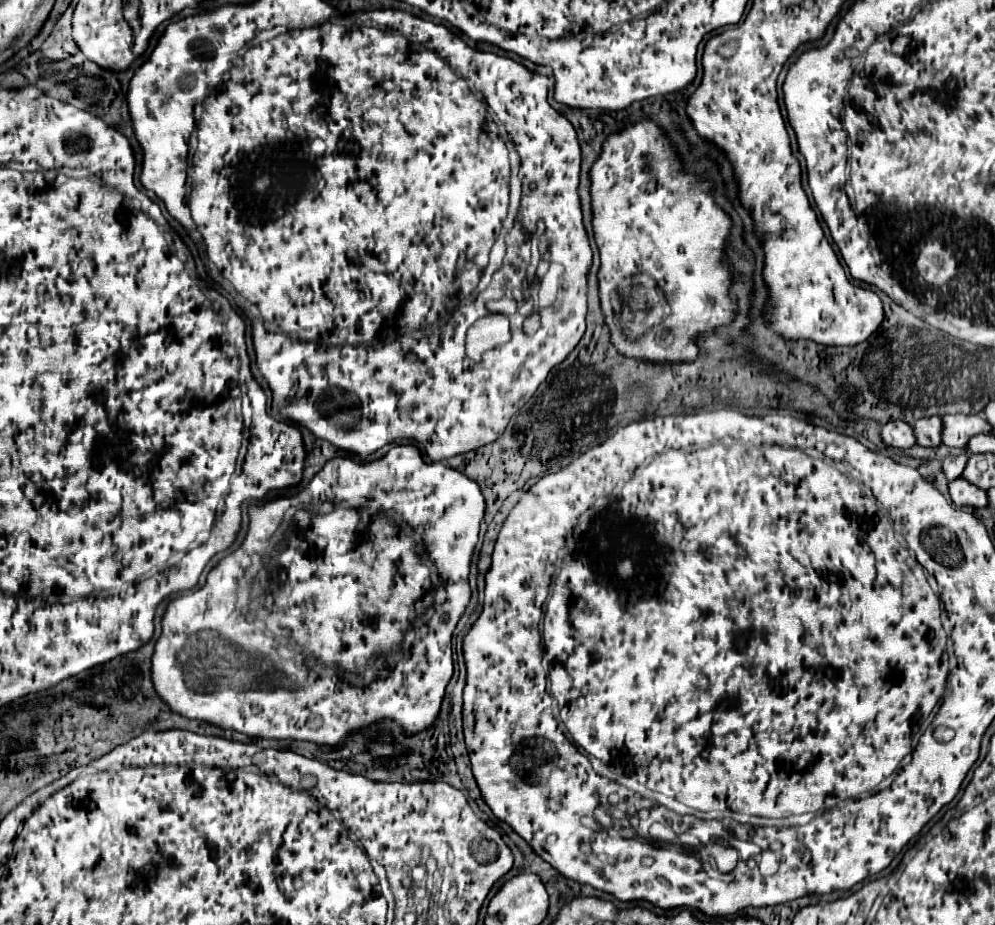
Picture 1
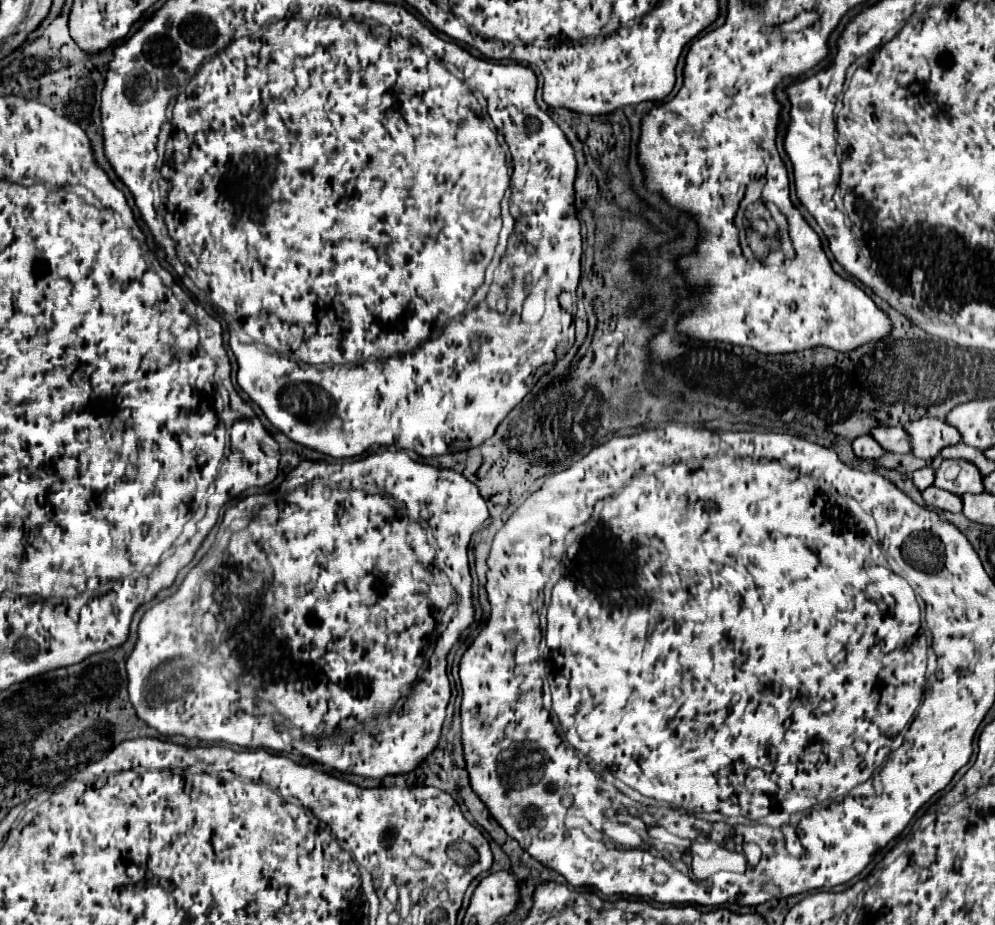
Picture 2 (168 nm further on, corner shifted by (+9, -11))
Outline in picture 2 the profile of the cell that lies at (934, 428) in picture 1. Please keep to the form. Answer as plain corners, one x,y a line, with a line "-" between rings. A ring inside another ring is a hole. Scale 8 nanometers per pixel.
896,426
896,428
874,428
870,432
876,442
886,450
886,452
896,452
896,454
910,454
912,452
912,442
908,440
906,432
902,426

